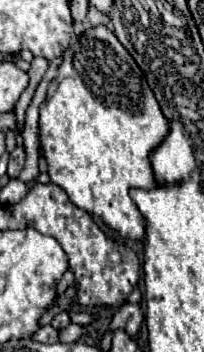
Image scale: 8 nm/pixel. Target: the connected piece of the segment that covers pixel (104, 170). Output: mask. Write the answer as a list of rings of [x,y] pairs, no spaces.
[[[103,24],[87,28],[73,46],[63,50],[63,62],[51,80],[45,100],[39,106],[39,144],[47,162],[47,174],[53,184],[61,186],[69,200],[89,214],[99,216],[105,224],[125,238],[143,238],[145,220],[129,198],[129,188],[151,190],[155,186],[149,168],[149,152],[161,144],[169,124],[161,116],[159,104],[135,60],[121,46],[117,36]]]

